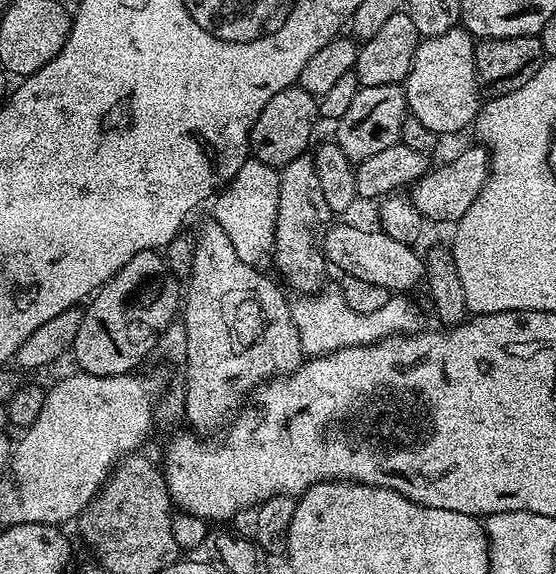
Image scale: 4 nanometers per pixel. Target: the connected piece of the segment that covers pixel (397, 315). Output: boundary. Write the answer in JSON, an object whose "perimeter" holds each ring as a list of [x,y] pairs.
{"perimeter":[[[323,287],[318,292],[310,295],[299,295],[291,301],[291,314],[293,323],[297,327],[297,335],[301,339],[301,347],[308,358],[320,357],[326,353],[332,353],[345,347],[361,347],[362,345],[372,345],[386,337],[397,337],[405,333],[418,333],[424,328],[423,313],[410,301],[407,295],[392,295],[389,303],[385,307],[380,307],[378,311],[372,311],[369,315],[361,315],[345,303],[345,295],[337,287]]]}

